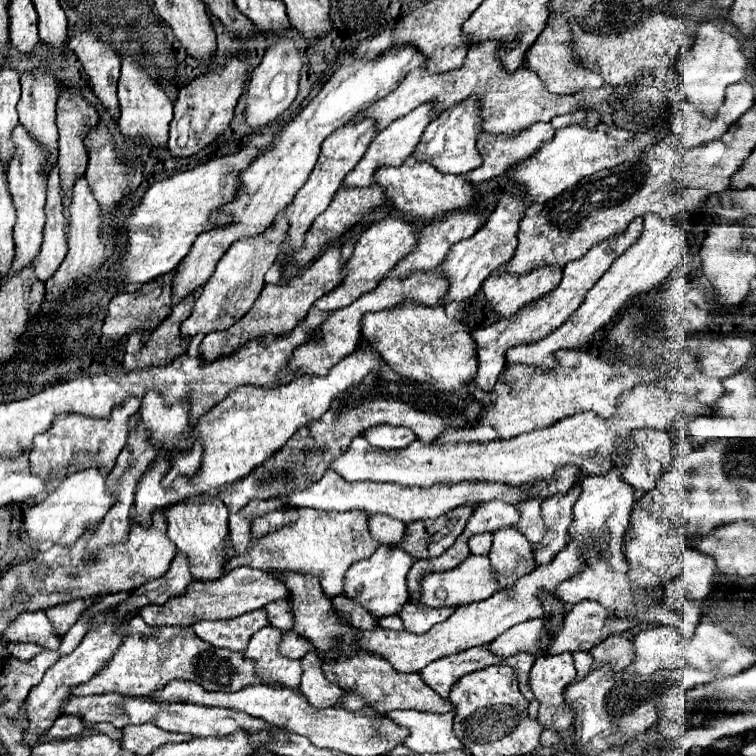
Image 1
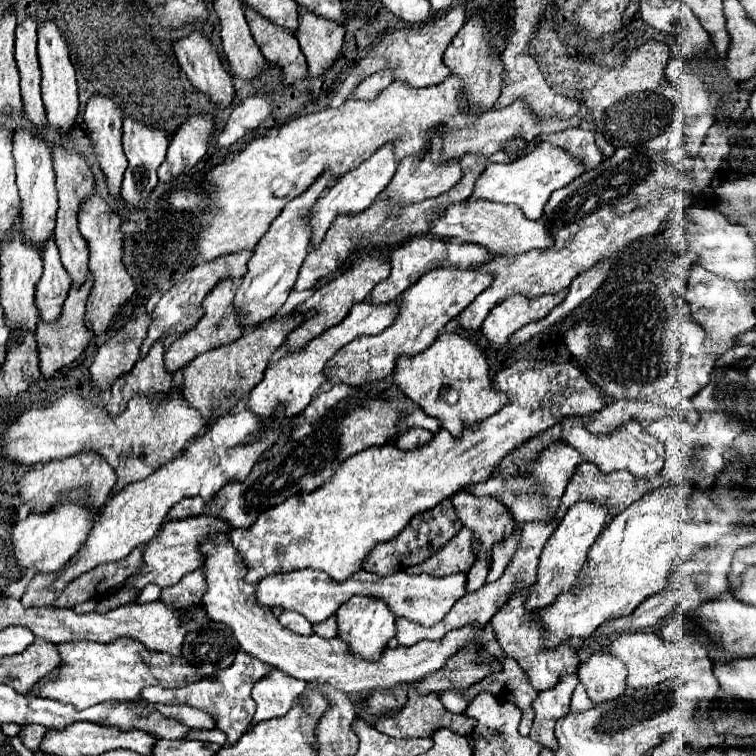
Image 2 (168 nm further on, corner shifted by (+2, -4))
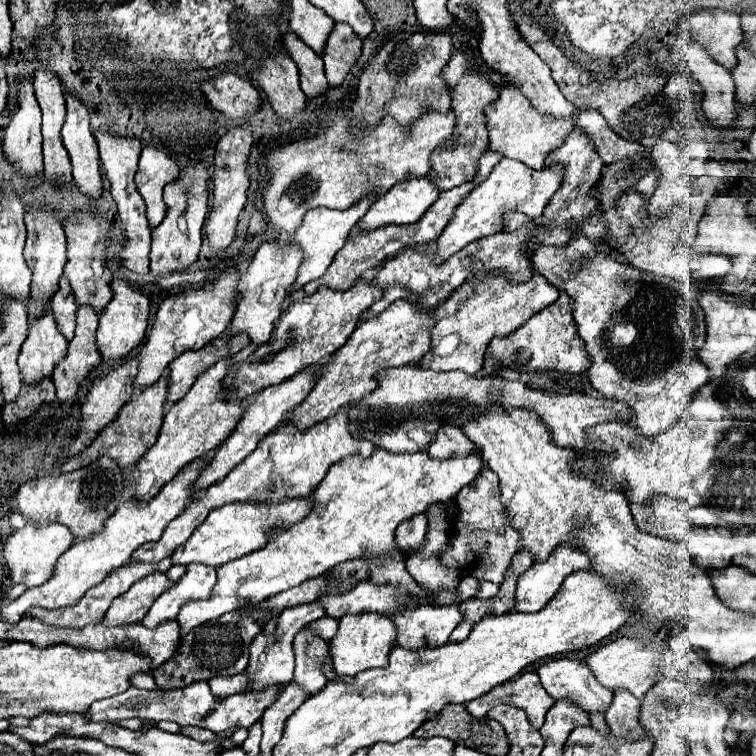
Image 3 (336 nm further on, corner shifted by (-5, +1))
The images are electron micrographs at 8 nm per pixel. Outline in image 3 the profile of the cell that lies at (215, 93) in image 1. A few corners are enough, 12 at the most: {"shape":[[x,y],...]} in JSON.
{"shape":[[183,171],[163,189],[151,273],[199,257],[209,171]]}

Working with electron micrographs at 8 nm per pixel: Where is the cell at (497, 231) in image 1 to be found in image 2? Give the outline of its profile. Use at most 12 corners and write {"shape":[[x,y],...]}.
{"shape":[[476,268],[430,270],[378,336],[342,346],[328,378],[392,374],[490,284]]}

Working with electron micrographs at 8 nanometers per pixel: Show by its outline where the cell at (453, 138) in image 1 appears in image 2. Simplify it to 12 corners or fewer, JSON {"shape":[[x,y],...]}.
{"shape":[[442,136],[406,156],[384,190],[396,202],[422,202],[450,190],[460,160],[442,160]]}

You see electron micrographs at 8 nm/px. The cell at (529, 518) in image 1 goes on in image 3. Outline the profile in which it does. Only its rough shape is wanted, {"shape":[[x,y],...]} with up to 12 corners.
{"shape":[[481,581],[474,597],[491,599],[497,595],[499,585]]}

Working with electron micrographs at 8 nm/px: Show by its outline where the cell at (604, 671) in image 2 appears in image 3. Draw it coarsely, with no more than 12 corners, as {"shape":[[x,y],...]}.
{"shape":[[625,689],[605,713],[613,735],[629,741],[645,737],[639,725],[641,701]]}

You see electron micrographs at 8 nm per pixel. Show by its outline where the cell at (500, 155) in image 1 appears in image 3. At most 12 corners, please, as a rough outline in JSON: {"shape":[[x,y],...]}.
{"shape":[[487,151],[477,177],[441,191],[415,225],[351,231],[327,273],[305,285],[347,291],[367,269],[433,243],[461,199],[501,161]]}

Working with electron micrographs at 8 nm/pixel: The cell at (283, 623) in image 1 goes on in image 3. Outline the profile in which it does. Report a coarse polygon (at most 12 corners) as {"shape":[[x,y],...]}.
{"shape":[[301,629],[295,679],[311,697],[327,683],[327,641]]}

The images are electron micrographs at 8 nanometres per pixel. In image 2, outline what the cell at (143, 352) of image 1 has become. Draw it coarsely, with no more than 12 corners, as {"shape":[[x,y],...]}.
{"shape":[[164,340],[112,384],[110,414],[122,412],[132,394],[170,390]]}

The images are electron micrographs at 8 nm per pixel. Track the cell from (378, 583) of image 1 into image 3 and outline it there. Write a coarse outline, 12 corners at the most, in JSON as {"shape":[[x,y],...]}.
{"shape":[[387,615],[341,617],[327,641],[335,673],[385,667],[395,623]]}

